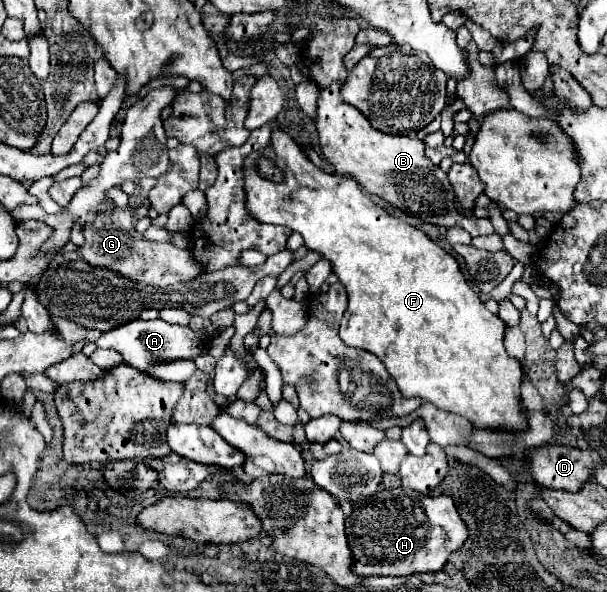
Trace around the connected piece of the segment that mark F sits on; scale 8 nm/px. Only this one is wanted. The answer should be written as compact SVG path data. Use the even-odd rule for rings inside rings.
M284 131L272 133L270 151L248 156L244 172L246 207L250 215L258 221L298 231L306 247L322 253L346 285L348 309L344 311L340 327L340 339L346 345L366 349L380 357L404 397L420 397L442 411L464 415L472 419L476 427L508 427L508 431L520 431L520 427L524 427L524 409L520 401L520 387L524 383L522 363L506 353L506 325L498 315L486 311L452 255L438 247L424 231L390 217L364 195L354 179L314 167L308 157L304 157L298 143ZM260 156L273 160L282 169L284 181L268 181L256 173Z

